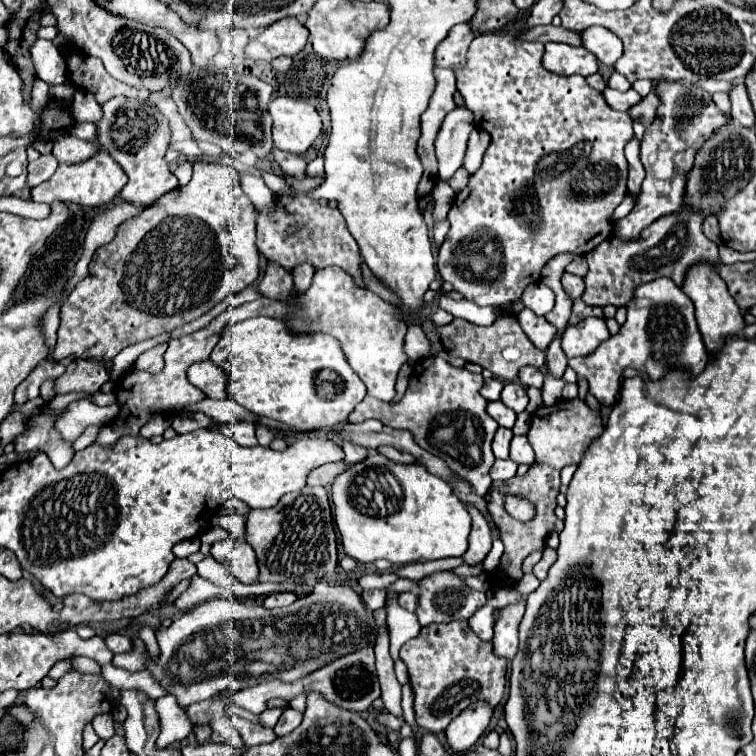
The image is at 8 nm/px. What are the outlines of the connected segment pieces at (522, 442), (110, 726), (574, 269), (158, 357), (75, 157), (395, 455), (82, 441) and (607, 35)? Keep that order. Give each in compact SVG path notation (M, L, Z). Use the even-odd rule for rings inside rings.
M514 436L512 438L512 446L510 446L510 458L516 464L532 464L534 462L534 450L528 444L526 436Z
M100 714L94 718L94 730L102 740L114 736L114 718L110 714Z
M576 256L576 258L574 258L570 264L568 264L566 272L570 272L570 274L578 274L578 276L584 276L584 274L588 272L586 258L584 258L584 256Z
M164 344L146 350L144 354L138 356L134 368L136 370L146 370L146 372L160 372L164 368L164 352L166 352Z
M68 134L68 136L62 136L60 140L54 140L52 152L58 158L58 162L82 162L96 152L96 144L90 144L86 140L80 140Z
M380 446L378 452L380 452L382 456L386 456L388 460L392 460L392 462L400 462L400 464L414 464L414 462L416 462L412 454L402 452L402 450L396 450L396 448L392 448L392 446Z
M94 424L94 426L88 426L88 428L80 434L80 438L74 442L74 450L84 450L86 446L94 444L96 436L100 434L100 428L104 428L104 426L106 426L106 424Z
M592 26L582 32L584 48L590 50L602 64L612 66L622 56L622 40L606 28Z

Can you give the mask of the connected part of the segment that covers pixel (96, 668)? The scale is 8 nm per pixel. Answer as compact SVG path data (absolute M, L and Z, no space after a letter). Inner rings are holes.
M74 656L70 658L72 660L72 668L90 674L100 674L101 668L98 663L90 658L83 656Z

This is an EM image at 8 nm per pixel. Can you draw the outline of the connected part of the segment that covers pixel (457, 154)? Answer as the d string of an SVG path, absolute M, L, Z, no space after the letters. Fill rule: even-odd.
M456 106L446 114L440 132L436 136L436 156L440 164L440 178L450 180L454 172L462 166L462 158L468 146L468 136L474 130L476 122L468 108Z

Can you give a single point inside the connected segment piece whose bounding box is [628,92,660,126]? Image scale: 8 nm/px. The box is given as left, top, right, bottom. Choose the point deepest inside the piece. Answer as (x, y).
(644, 111)

